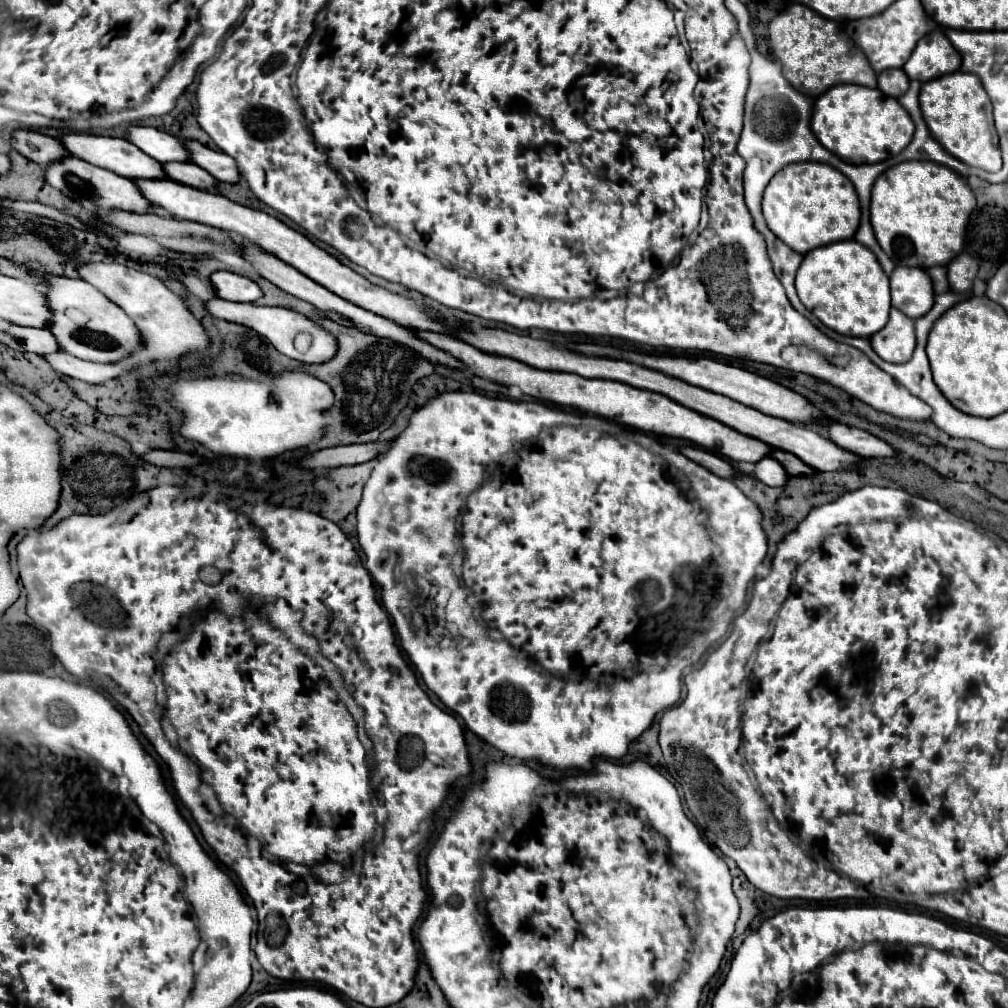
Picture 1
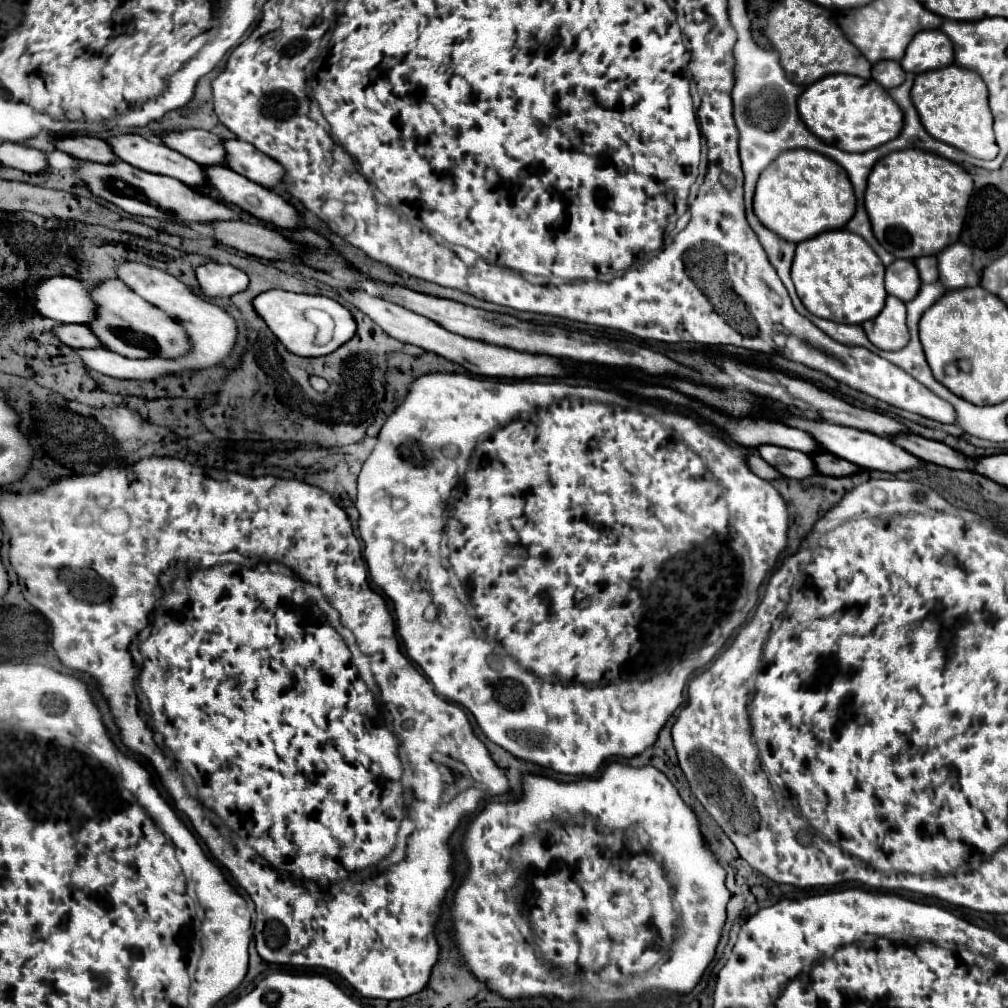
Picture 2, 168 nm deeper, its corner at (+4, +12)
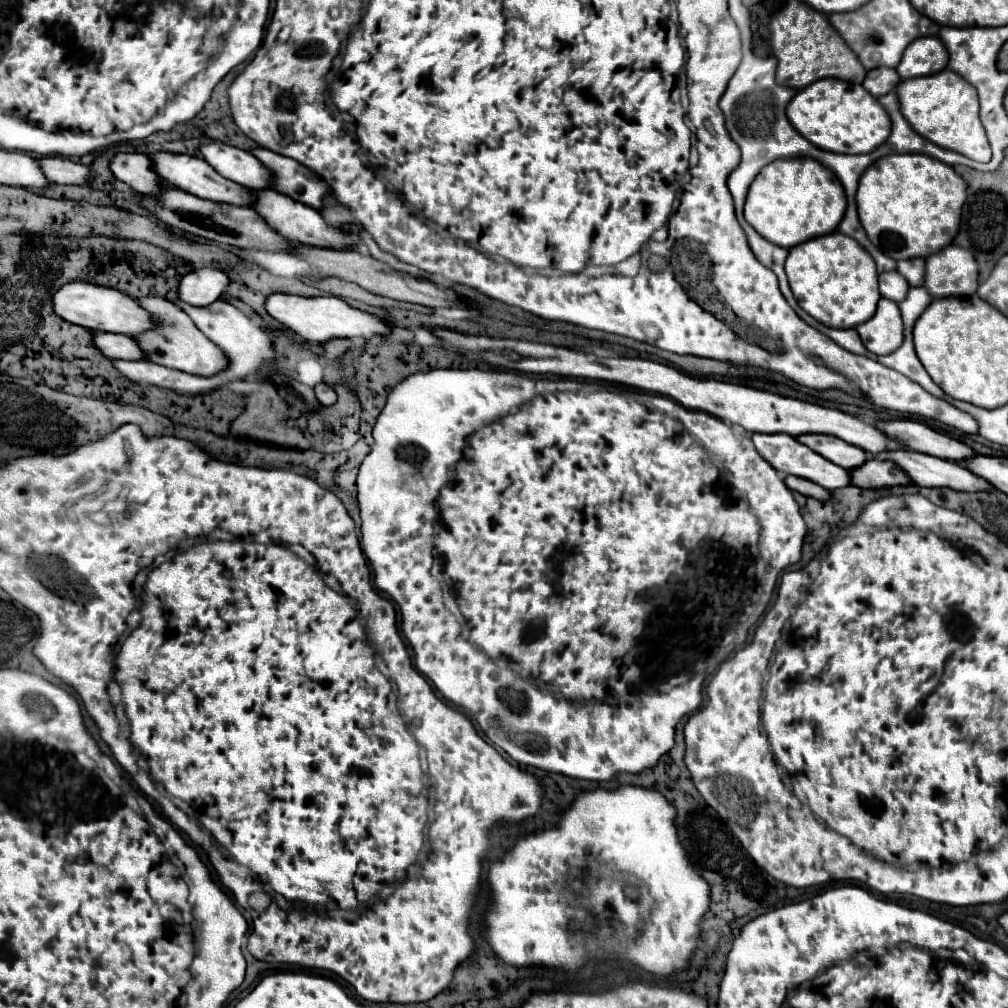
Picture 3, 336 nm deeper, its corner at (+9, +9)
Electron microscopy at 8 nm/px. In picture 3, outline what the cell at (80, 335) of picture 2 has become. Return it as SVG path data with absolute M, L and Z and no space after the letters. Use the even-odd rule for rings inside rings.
M95 333L95 345L113 359L127 359L127 361L141 361L145 359L143 349L133 337L117 335L117 333Z

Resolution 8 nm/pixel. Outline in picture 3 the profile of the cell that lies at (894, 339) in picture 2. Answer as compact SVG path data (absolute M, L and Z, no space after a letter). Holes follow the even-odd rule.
M879 299L875 315L857 327L863 345L875 355L889 355L903 343L903 323L897 303Z

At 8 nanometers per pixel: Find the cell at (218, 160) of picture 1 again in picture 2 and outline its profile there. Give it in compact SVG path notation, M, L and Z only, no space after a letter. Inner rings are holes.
M224 140L226 166L264 188L280 188L282 166L242 140Z

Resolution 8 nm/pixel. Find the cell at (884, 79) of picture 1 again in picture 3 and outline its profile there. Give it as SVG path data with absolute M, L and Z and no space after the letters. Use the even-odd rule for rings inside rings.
M877 67L877 69L867 73L867 77L863 81L863 87L873 97L881 97L881 95L887 95L889 91L893 91L899 81L901 81L901 77L897 75L895 69L891 69L891 67Z

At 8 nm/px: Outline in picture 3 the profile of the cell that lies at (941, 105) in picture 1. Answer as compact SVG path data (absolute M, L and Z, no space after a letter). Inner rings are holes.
M943 69L941 73L905 79L895 89L903 117L909 121L913 131L933 141L939 147L957 151L969 159L987 163L991 149L985 137L985 129L979 121L979 99L975 89L957 73Z

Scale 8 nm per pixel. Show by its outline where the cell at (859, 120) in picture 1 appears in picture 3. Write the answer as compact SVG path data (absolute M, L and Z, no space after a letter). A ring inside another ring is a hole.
M821 79L801 89L787 105L787 117L807 141L833 153L869 153L887 141L891 129L881 103L871 93L865 93L863 85L841 79Z

